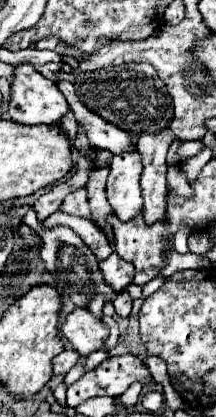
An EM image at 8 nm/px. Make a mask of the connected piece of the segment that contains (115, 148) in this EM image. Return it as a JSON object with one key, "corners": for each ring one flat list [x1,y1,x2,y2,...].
{"corners":[[65,80,57,83,57,87,63,93,73,111,76,121,82,125,84,133,88,135,88,141,98,147,98,149,108,149,114,155,122,153,122,151,134,151,136,147,130,143,130,135,118,127,114,127,112,123,102,123,102,119,98,119,98,115,94,115,76,95,74,84]]}

